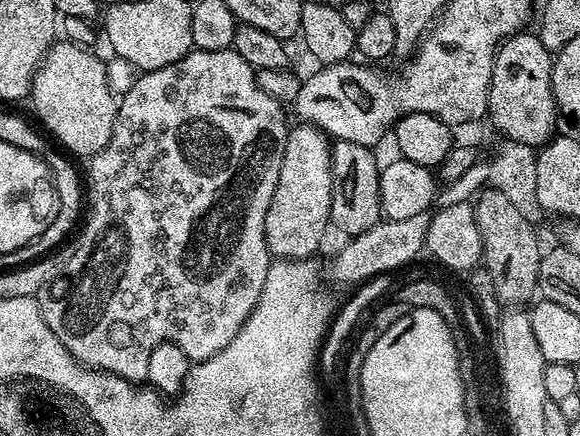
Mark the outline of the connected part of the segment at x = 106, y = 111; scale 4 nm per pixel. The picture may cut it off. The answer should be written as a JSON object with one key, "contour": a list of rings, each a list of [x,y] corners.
{"contour":[[[65,38],[59,39],[47,50],[32,85],[32,101],[42,119],[41,127],[51,137],[54,135],[67,153],[75,152],[83,158],[95,156],[108,146],[118,113],[118,100],[116,92],[114,96],[110,89],[106,64],[92,53],[90,48],[81,48]]]}

